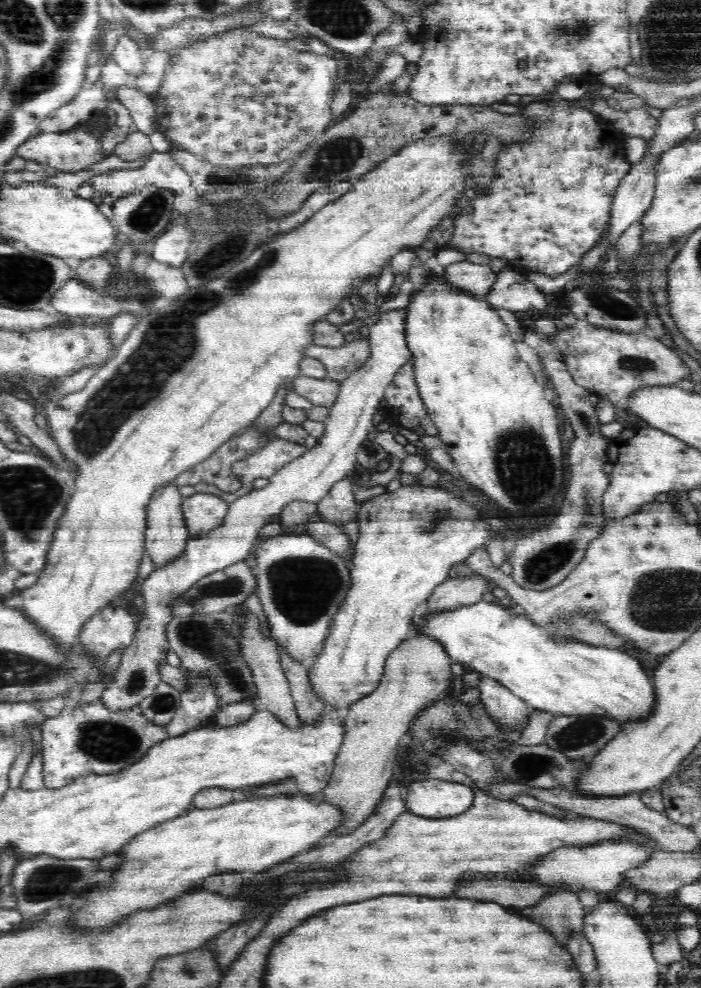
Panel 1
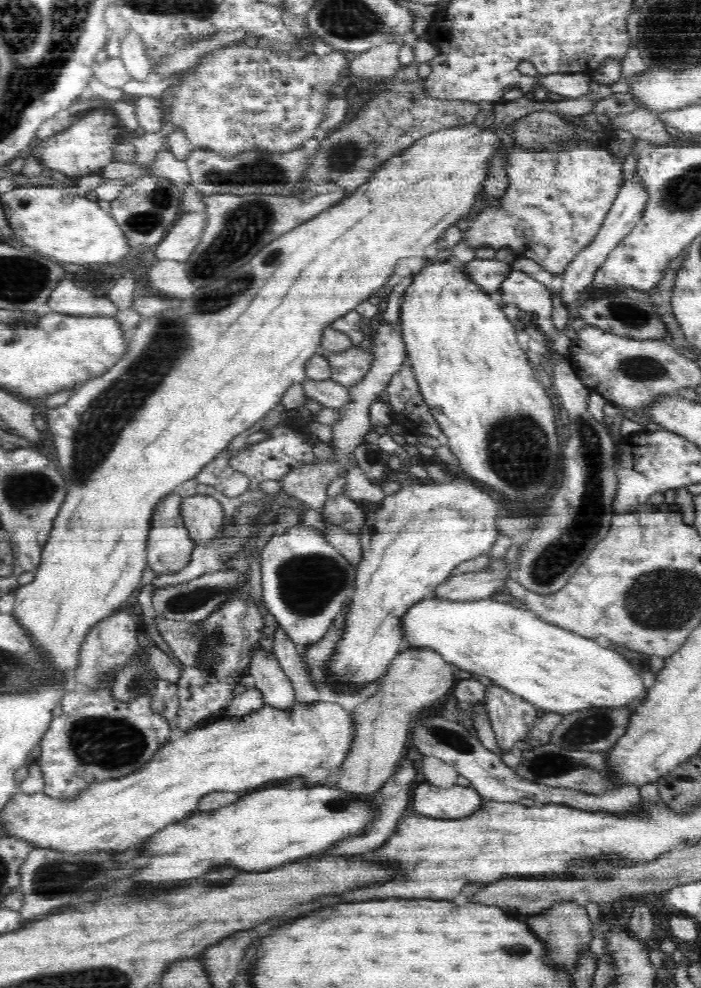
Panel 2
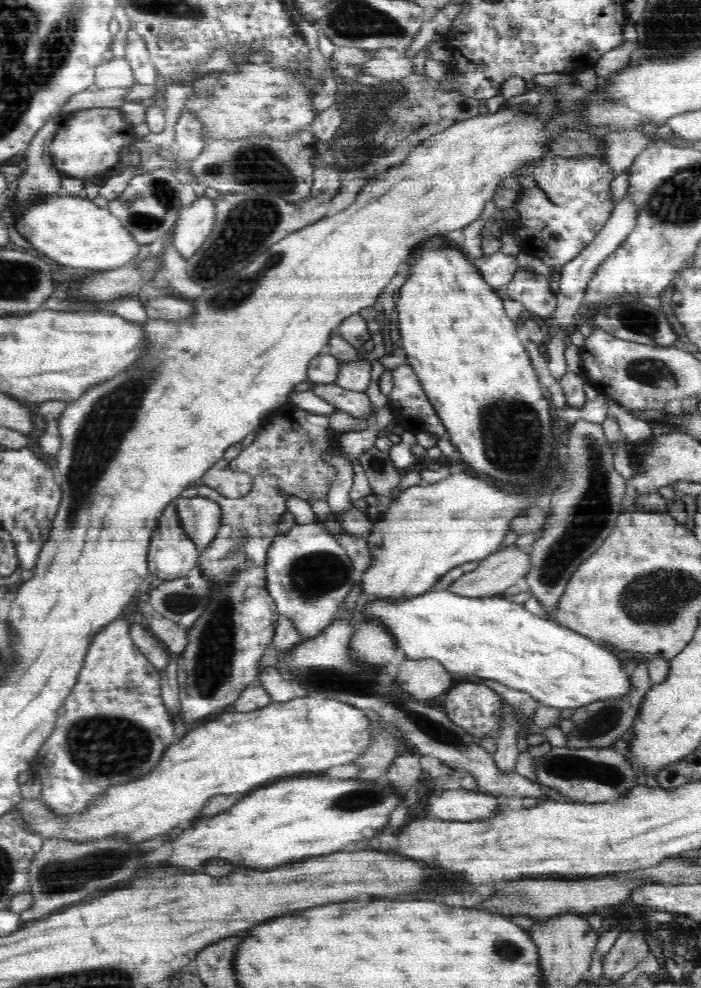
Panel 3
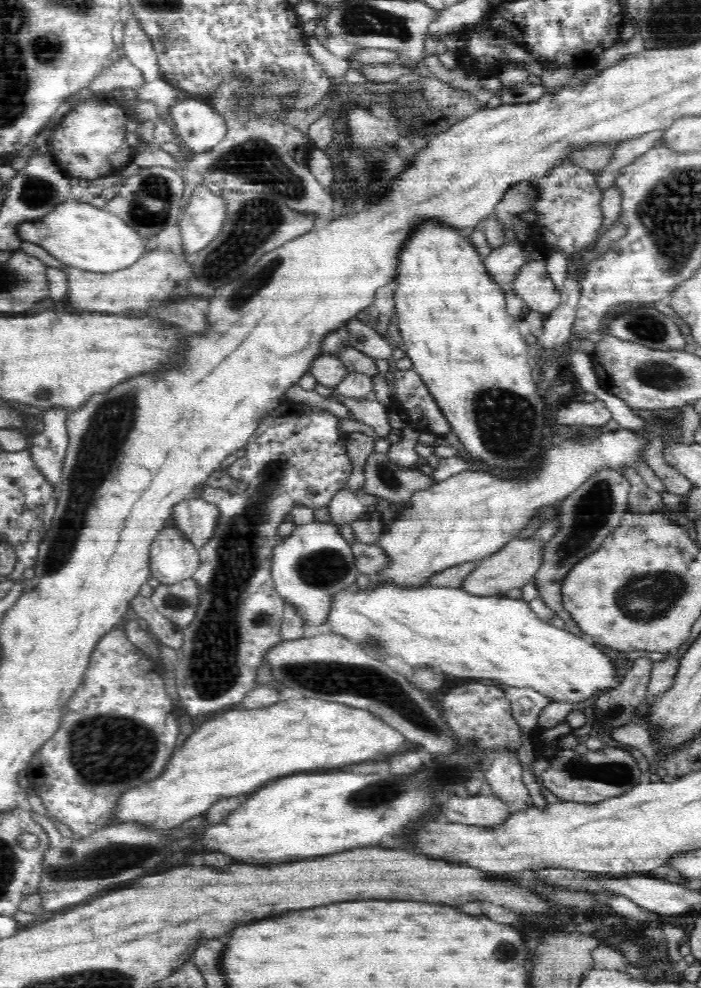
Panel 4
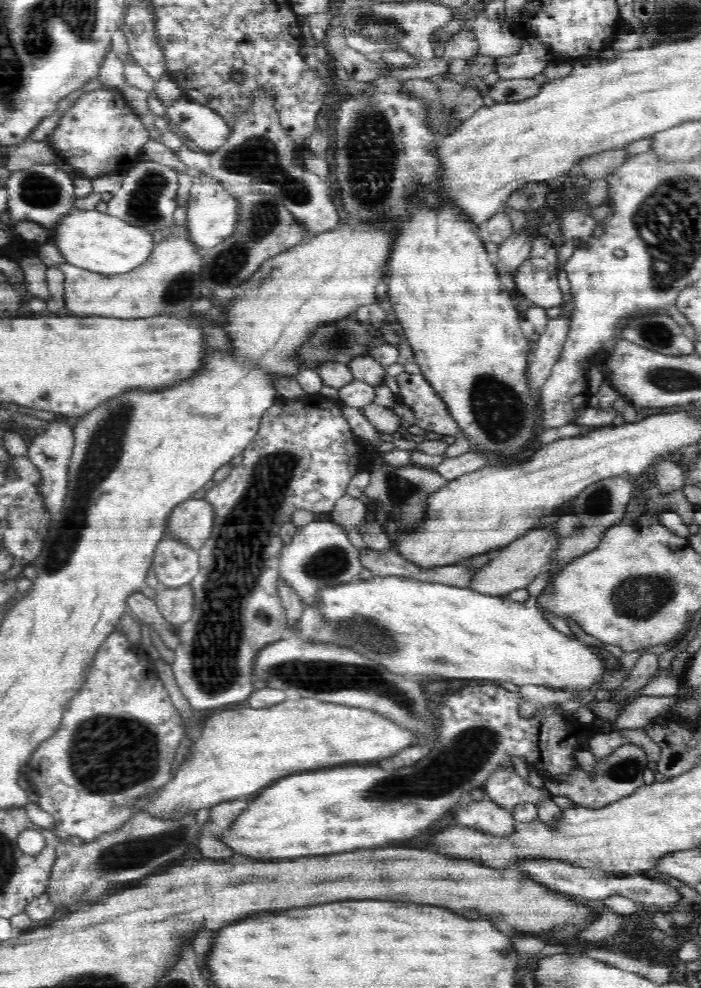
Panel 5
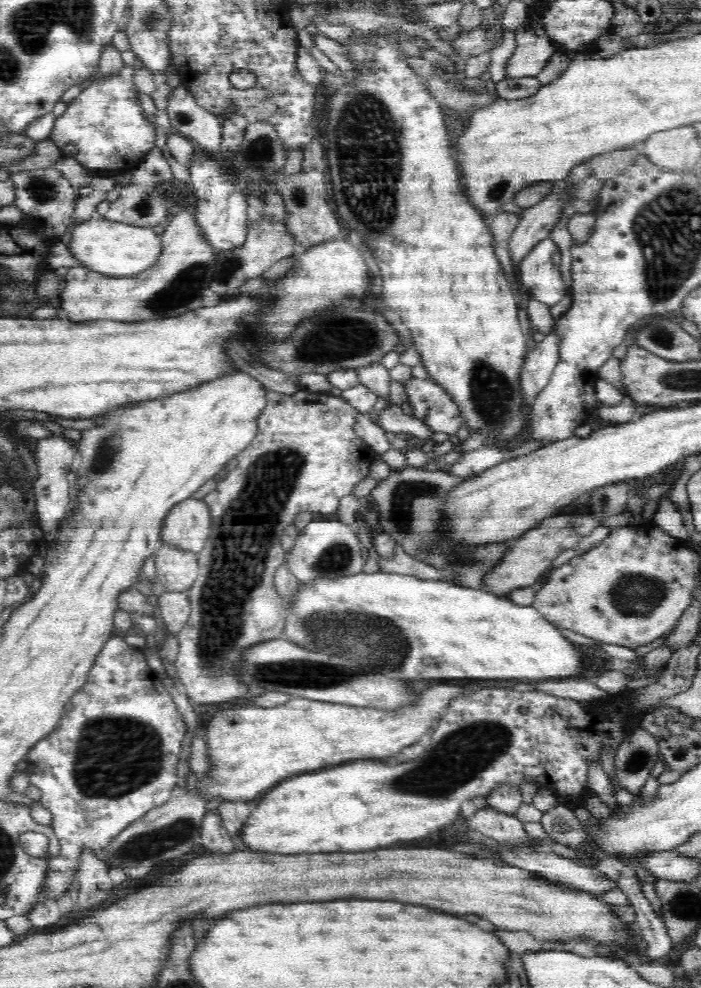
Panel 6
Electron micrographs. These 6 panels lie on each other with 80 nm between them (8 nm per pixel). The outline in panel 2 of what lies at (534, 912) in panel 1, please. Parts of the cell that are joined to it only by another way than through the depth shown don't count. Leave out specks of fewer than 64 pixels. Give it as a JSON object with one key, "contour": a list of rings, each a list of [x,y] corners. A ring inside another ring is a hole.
{"contour":[[[558,902],[546,909],[546,914],[534,916],[528,922],[542,934],[542,940],[550,942],[552,954],[558,956],[554,964],[570,966],[569,969],[575,971],[580,950],[589,948],[594,936],[586,909],[574,902]]]}

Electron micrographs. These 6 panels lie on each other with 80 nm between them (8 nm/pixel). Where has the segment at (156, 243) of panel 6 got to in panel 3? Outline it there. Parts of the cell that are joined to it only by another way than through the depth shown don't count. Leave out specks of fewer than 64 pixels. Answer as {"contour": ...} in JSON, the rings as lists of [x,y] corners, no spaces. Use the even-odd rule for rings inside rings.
{"contour":[[[65,192],[28,206],[15,228],[32,248],[66,271],[76,268],[111,271],[125,267],[137,258],[141,245],[108,208],[98,207],[83,195],[74,197]]]}

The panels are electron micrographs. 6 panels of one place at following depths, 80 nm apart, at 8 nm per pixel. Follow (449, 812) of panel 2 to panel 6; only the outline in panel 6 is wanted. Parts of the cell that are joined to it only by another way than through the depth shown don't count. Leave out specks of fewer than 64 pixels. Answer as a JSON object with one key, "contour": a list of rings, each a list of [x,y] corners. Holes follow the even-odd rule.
{"contour":[[[478,810],[470,820],[470,826],[484,837],[494,838],[496,842],[519,843],[526,838],[524,824],[516,815],[498,810]]]}

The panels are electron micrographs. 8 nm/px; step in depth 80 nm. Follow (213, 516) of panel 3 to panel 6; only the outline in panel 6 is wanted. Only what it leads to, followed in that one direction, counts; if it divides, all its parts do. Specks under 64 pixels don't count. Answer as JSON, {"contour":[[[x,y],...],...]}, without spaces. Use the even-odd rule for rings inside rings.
{"contour":[[[187,498],[179,502],[165,516],[165,524],[161,530],[161,543],[172,543],[181,550],[202,552],[206,540],[211,532],[211,518],[209,506],[202,499]]]}

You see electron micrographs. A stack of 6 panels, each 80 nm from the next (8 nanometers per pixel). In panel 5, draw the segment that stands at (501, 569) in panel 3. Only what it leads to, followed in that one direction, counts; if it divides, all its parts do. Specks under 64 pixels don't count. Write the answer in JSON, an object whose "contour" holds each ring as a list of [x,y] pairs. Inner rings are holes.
{"contour":[[[552,526],[528,531],[514,542],[500,548],[486,566],[472,575],[470,589],[480,594],[506,596],[512,590],[526,588],[540,572],[545,571],[548,567],[551,562],[550,558],[558,546],[558,540],[560,537]]]}

